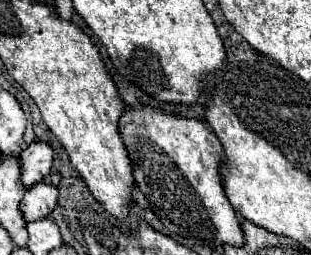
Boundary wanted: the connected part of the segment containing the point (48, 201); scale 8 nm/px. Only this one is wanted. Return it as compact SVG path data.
M39 181L33 187L29 187L21 203L25 221L47 217L57 207L57 199L59 199L59 191L49 181Z

